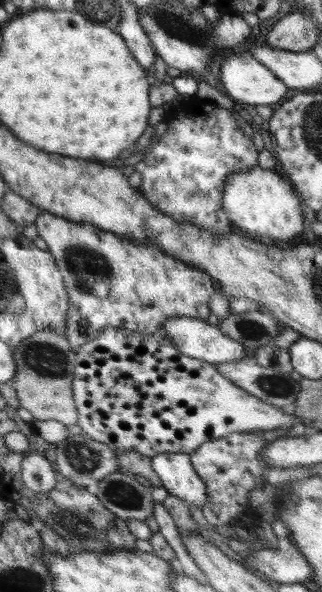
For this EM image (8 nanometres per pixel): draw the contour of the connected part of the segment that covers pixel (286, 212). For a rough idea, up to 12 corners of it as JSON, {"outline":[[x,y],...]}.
{"outline":[[279,169],[229,174],[221,204],[246,236],[304,239],[301,199]]}

